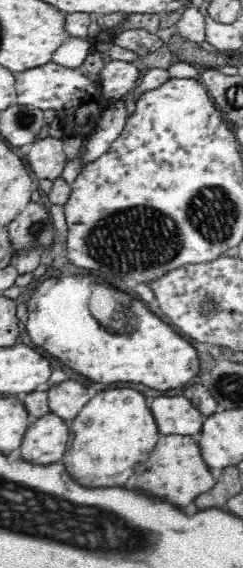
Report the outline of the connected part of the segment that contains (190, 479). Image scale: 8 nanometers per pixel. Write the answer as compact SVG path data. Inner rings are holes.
M161 436L153 452L149 454L147 462L137 466L133 478L125 484L127 490L141 488L155 496L161 496L165 500L171 500L175 506L187 506L193 498L203 494L205 490L213 488L216 484L215 473L205 464L201 458L199 444L189 436Z

